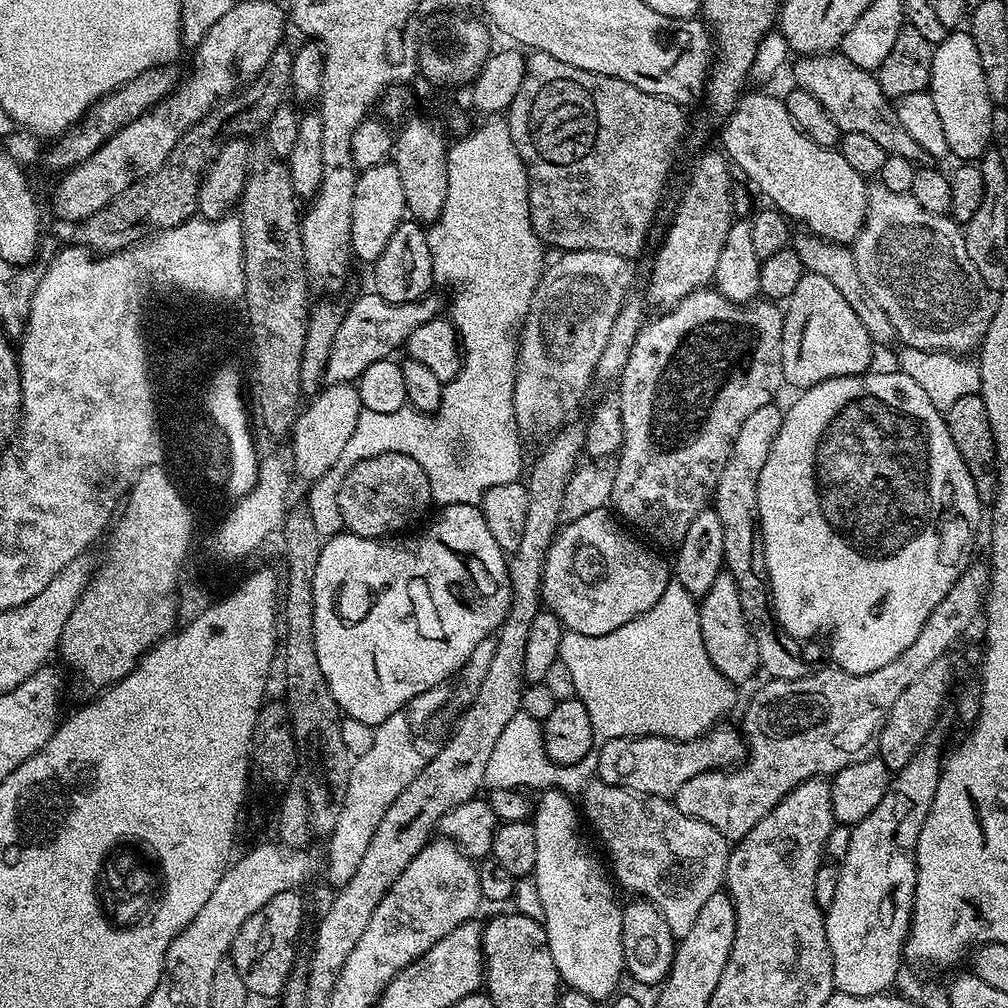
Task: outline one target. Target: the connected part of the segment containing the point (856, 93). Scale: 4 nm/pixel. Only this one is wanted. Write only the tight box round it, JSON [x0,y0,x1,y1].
[792,51,925,162]

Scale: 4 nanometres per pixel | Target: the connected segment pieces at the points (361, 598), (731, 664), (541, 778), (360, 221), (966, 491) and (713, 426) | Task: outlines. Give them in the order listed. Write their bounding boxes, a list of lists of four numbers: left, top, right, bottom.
[[313,504,512,726],[699,570,761,686],[484,711,599,796],[350,162,407,262],[756,370,982,674],[610,286,784,546]]

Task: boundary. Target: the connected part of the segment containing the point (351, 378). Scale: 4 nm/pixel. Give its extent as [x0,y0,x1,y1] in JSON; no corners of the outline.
[324,290,440,384]

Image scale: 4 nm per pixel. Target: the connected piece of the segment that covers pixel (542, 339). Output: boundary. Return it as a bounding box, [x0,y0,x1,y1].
[514,251,632,435]

